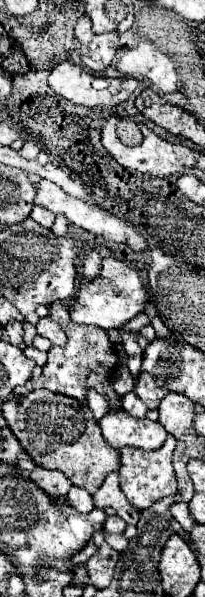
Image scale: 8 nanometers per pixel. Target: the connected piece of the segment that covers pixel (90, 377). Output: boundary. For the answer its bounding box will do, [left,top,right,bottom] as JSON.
[31,301,121,407]

